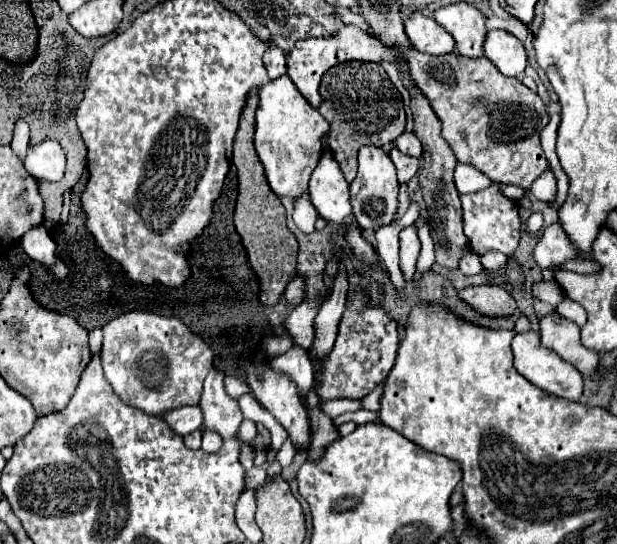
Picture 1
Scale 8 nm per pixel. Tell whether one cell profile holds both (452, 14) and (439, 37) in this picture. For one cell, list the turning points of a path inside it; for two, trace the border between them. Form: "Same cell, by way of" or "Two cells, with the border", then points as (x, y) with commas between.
Two cells, with the border (433, 17), (433, 19), (437, 21), (439, 25), (441, 25), (441, 27), (444, 27), (453, 36), (453, 39), (455, 40), (455, 53)

